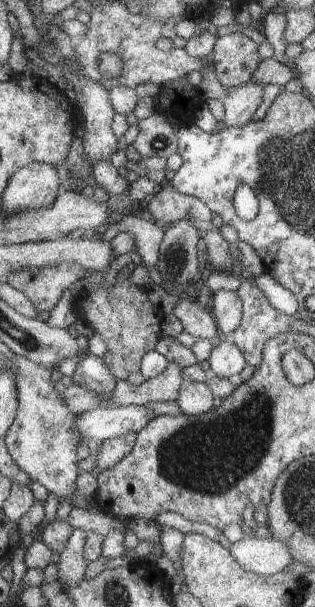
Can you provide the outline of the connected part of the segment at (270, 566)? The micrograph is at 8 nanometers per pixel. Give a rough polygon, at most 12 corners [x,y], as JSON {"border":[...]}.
{"border":[[245,535],[230,553],[245,571],[277,574],[295,563],[271,537]]}

